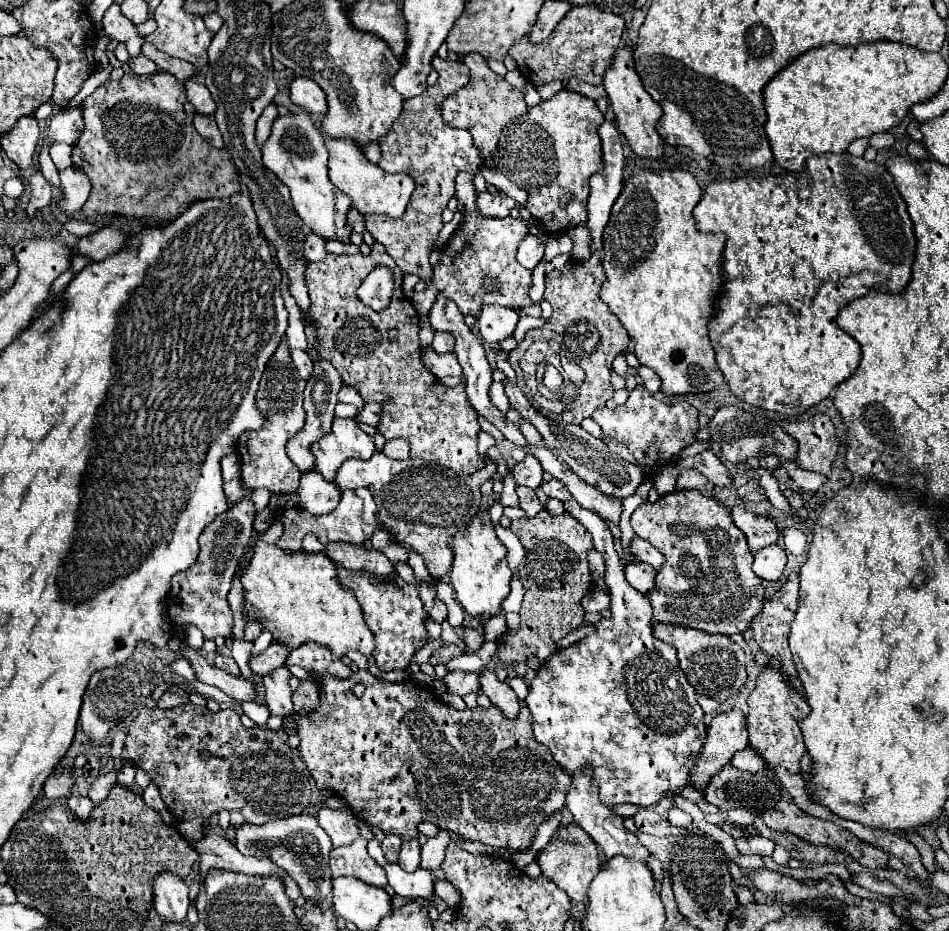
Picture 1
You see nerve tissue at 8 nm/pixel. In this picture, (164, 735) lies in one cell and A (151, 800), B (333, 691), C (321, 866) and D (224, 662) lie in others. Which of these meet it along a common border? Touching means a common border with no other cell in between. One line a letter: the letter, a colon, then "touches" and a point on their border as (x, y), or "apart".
A: touches (160, 793)
B: touches (304, 761)
C: touches (274, 819)
D: apart

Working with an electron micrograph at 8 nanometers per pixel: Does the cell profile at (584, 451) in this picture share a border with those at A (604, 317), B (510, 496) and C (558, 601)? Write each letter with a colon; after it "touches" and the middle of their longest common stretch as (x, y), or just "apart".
A: touches (524, 393)
B: apart
C: apart

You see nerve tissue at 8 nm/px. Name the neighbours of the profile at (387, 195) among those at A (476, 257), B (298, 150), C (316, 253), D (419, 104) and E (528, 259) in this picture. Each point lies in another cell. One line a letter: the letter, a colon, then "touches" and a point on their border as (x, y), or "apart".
A: apart
B: touches (330, 178)
C: apart
D: touches (410, 198)
E: apart

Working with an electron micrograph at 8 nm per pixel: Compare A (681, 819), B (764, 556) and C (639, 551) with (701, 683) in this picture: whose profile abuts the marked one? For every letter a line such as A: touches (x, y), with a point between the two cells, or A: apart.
A: apart
B: apart
C: apart

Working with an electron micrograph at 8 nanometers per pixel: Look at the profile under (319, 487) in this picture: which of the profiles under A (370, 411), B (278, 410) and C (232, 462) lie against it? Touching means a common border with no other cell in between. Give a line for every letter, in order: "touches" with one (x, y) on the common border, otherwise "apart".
A: apart
B: touches (299, 482)
C: apart

